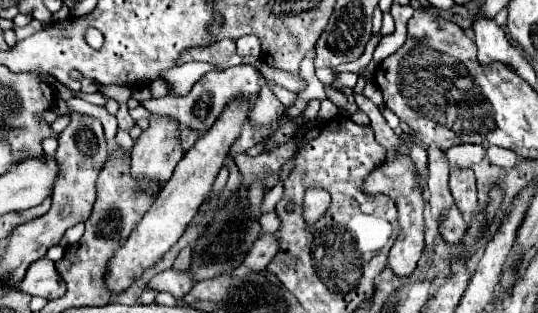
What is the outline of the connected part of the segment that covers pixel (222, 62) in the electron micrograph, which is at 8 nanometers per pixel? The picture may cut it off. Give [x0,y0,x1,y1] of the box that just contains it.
[188,39,258,69]

